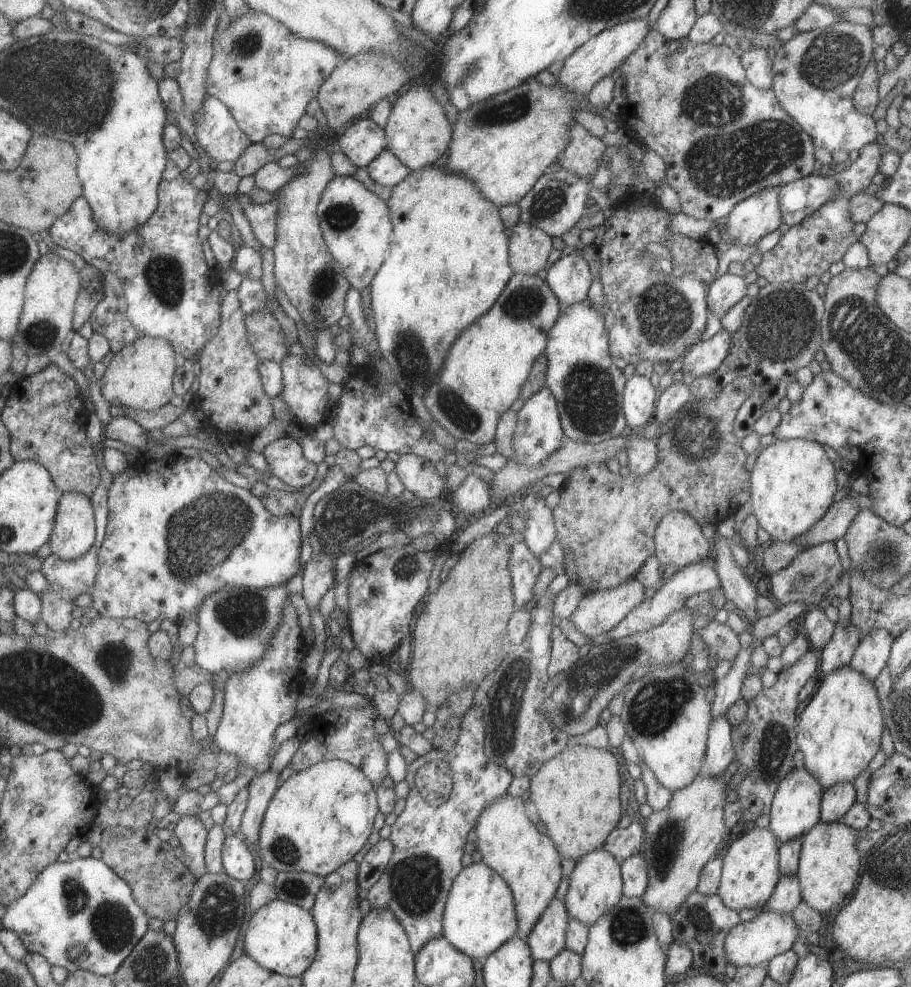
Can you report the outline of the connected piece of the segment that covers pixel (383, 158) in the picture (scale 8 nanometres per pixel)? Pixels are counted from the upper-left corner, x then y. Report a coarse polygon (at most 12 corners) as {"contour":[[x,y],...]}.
{"contour":[[387,148],[365,169],[372,180],[391,187],[411,170]]}

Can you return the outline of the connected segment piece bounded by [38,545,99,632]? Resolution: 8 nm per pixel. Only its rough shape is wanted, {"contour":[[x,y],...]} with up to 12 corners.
{"contour":[[98,547],[42,563],[38,594],[50,631],[67,631],[76,598],[97,578]]}

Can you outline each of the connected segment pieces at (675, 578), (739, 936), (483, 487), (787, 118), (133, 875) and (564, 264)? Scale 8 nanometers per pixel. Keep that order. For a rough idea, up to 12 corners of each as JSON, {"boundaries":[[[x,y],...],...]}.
{"boundaries":[[[679,569],[612,630],[612,640],[661,625],[690,596],[721,586],[717,570]],[[762,910],[725,938],[736,967],[766,965],[802,935],[792,914]],[[474,474],[451,492],[456,514],[488,512],[488,484]],[[650,29],[628,135],[681,212],[722,223],[817,172],[810,135],[726,45]],[[146,827],[102,828],[101,859],[150,918],[176,921],[198,878]],[[582,255],[561,256],[545,281],[562,306],[588,299]]]}

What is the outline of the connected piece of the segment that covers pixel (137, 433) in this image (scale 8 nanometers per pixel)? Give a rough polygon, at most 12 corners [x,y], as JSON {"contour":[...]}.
{"contour":[[112,417],[107,438],[144,454],[147,430],[130,417]]}

